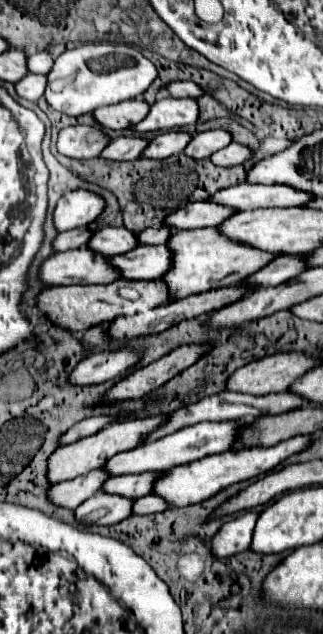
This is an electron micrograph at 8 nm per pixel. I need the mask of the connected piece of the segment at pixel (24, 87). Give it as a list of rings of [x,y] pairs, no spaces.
[[[28,74],[16,84],[16,92],[26,100],[42,98],[46,90],[46,76],[44,74]]]

